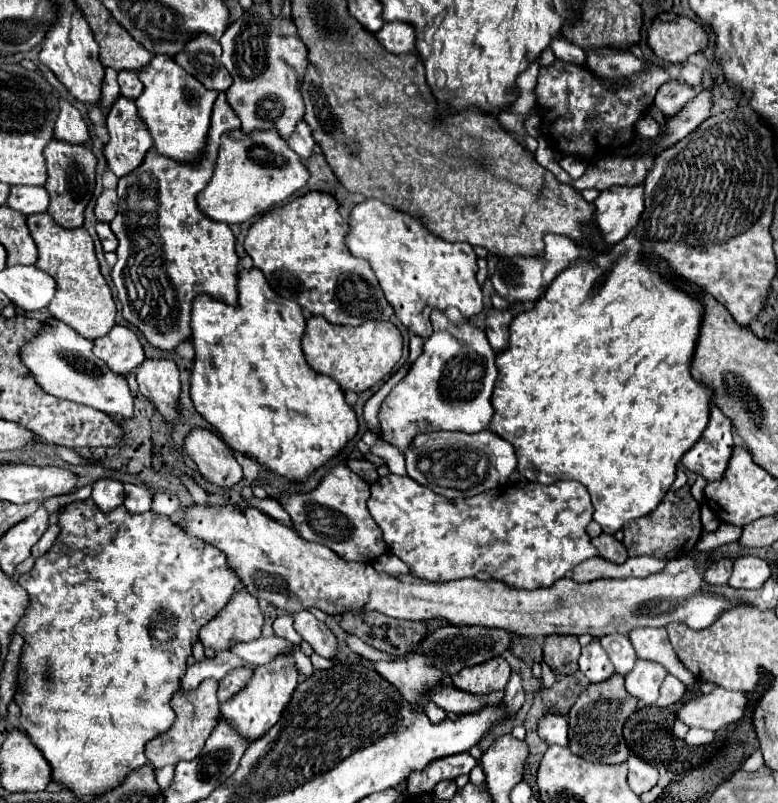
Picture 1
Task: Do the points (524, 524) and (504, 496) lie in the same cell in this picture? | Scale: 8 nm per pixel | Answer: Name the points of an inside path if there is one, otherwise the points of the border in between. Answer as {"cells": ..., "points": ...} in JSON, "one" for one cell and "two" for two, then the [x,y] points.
{"cells":"one","points":[[515,509]]}

